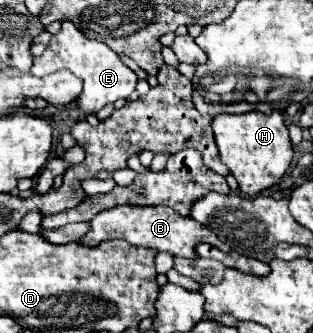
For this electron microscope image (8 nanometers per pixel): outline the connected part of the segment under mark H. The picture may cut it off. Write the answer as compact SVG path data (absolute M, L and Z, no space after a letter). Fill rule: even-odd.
M259 111L243 115L217 115L211 125L221 161L235 175L241 193L259 195L263 189L269 189L281 181L293 161L293 145L285 119L279 111L273 111L271 115Z

